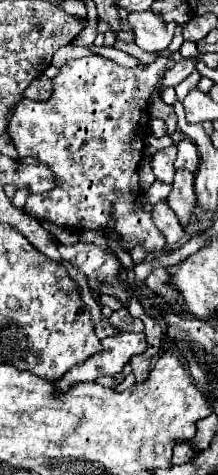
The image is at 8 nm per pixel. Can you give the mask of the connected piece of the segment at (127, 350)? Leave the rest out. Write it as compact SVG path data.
M118 333L106 337L102 341L102 347L104 349L92 355L92 359L86 359L84 363L72 367L72 371L54 381L56 395L64 395L72 385L80 381L96 381L102 375L120 373L132 355L146 351L146 339L144 333Z

